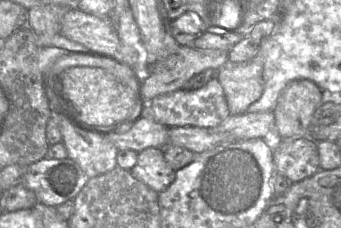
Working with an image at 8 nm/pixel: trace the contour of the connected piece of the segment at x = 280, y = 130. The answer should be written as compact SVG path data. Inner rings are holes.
M297 79L289 82L280 93L276 107L275 131L281 140L309 138L309 125L315 110L322 104L323 90L308 79Z

